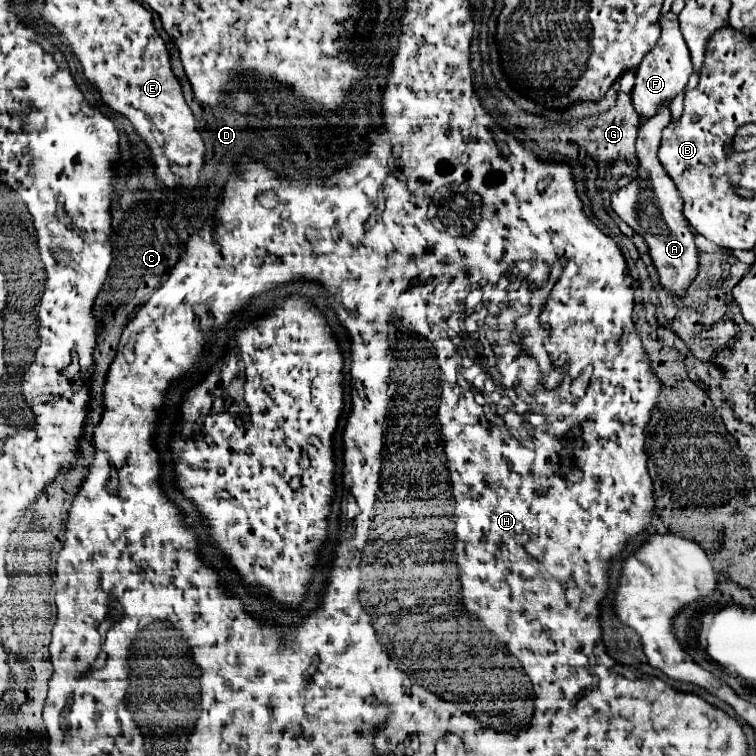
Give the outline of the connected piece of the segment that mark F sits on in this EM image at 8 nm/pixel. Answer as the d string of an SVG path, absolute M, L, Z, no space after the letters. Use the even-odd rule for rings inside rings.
M667 13L661 17L661 37L659 37L657 45L645 55L645 59L641 61L641 65L635 73L635 87L633 87L631 99L633 99L633 107L635 107L637 115L645 121L645 119L653 117L663 105L669 105L675 95L685 93L687 79L691 73L693 73L693 63L691 63L689 49L685 47L685 39L679 31L677 15Z

